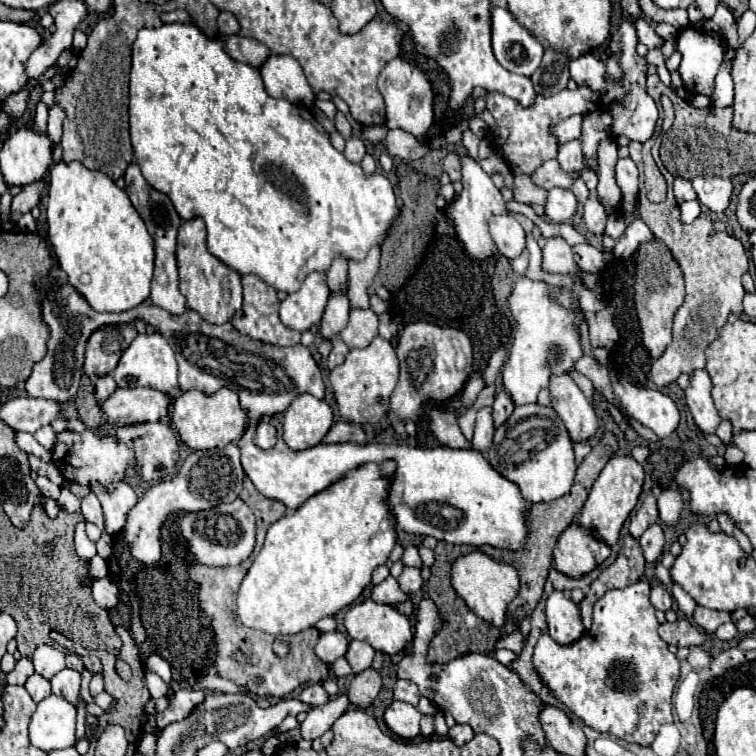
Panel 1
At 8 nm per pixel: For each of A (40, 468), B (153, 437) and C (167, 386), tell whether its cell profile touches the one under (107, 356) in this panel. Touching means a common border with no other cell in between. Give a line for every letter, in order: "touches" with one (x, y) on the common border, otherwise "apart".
A: apart
B: apart
C: touches (124, 351)

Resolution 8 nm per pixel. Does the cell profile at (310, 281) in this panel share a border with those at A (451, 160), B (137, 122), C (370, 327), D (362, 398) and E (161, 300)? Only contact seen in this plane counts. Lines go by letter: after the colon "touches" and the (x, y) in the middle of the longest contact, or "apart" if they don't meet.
A: apart
B: touches (304, 277)
C: apart
D: apart
E: apart

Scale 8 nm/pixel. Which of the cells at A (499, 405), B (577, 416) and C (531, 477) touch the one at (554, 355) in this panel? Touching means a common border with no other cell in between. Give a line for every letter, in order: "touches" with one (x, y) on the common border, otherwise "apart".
A: touches (510, 397)
B: touches (555, 373)
C: touches (525, 404)

